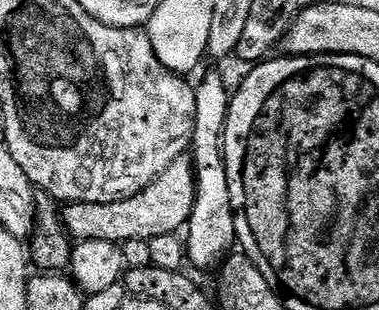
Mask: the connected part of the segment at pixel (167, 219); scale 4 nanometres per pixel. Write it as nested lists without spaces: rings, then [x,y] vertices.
[[[191,156],[174,159],[164,173],[154,179],[138,195],[114,203],[65,204],[62,209],[68,236],[81,241],[105,241],[122,246],[128,240],[153,241],[158,235],[179,234],[187,226],[194,211],[196,199],[196,173]]]

